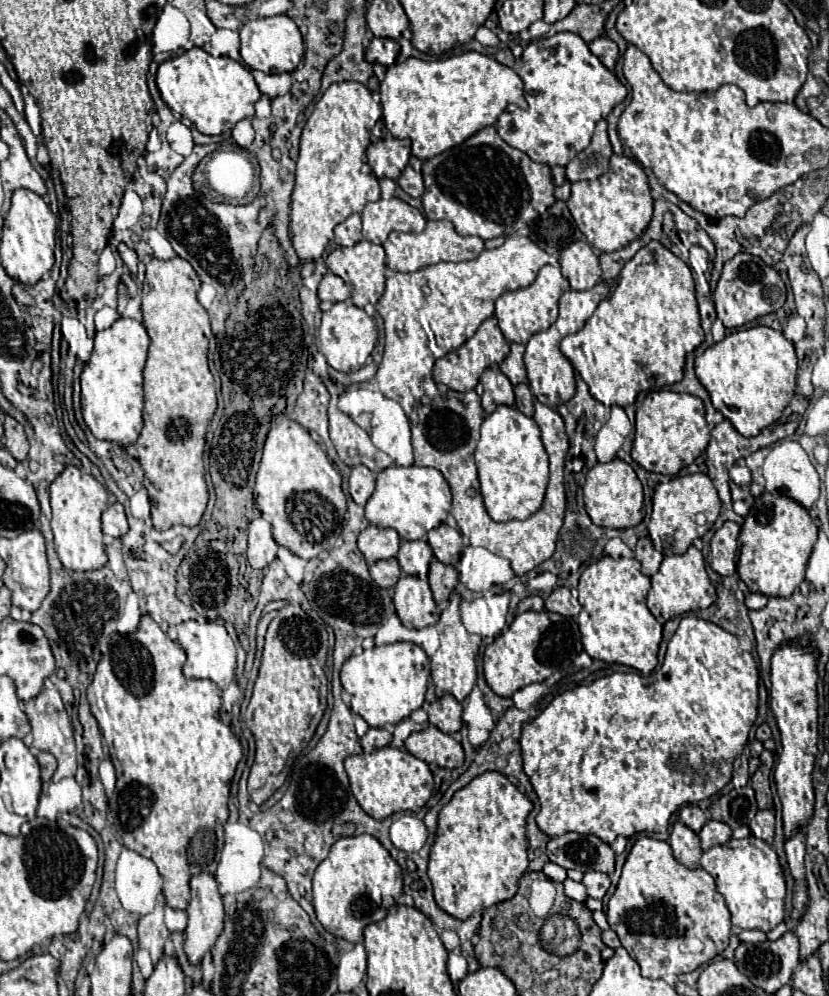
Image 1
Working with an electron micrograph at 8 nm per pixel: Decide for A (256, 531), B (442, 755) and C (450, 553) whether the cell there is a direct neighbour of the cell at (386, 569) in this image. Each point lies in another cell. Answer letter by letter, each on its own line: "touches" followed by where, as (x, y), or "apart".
A: apart
B: apart
C: apart

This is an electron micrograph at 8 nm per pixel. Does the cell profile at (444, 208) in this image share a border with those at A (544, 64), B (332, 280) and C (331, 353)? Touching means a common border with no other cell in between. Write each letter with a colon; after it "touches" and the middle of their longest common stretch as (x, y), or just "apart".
A: touches (519, 149)
B: apart
C: apart

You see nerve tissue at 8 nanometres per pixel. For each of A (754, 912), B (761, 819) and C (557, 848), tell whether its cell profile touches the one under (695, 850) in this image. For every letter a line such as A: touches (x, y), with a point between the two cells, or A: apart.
A: touches (700, 858)
B: apart
C: apart

